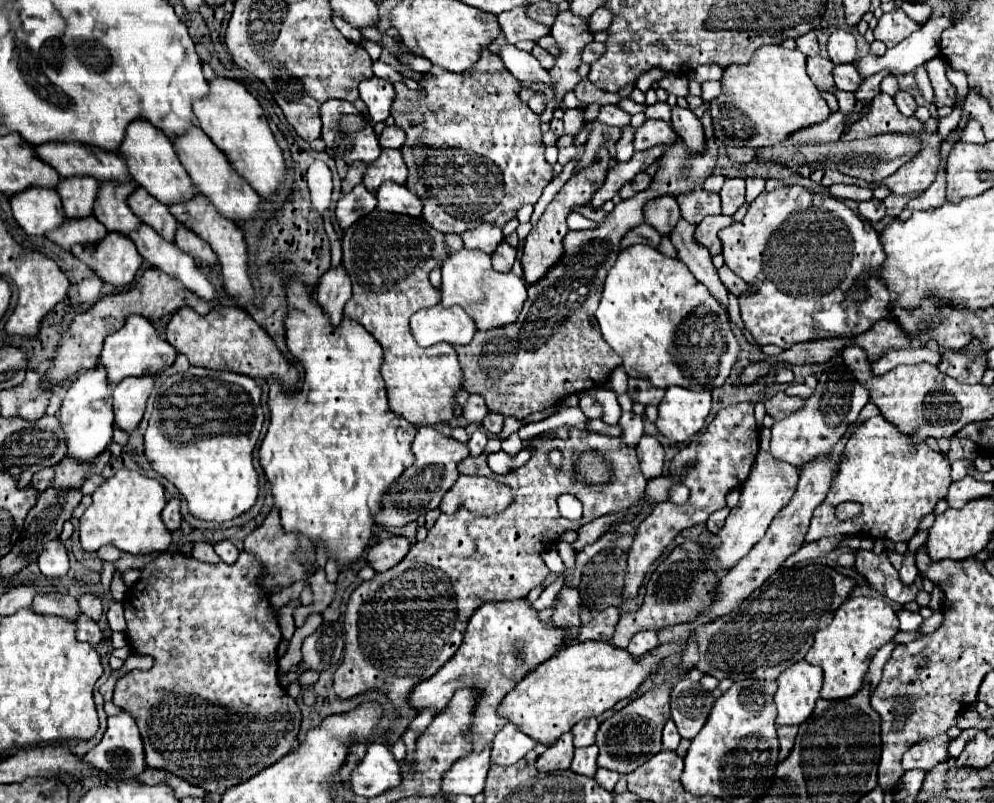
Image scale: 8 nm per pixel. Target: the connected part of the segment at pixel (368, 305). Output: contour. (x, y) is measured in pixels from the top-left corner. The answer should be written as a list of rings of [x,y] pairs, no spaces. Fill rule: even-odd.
[[[393,217],[389,223],[379,223],[379,225],[365,225],[357,221],[351,225],[345,235],[343,235],[343,269],[353,281],[353,297],[347,303],[343,317],[357,321],[363,325],[383,347],[383,365],[381,365],[381,375],[387,387],[387,397],[389,397],[389,407],[393,413],[401,415],[413,425],[421,423],[443,423],[453,417],[453,395],[455,391],[461,389],[463,375],[461,367],[457,361],[457,353],[451,345],[447,343],[437,343],[427,349],[419,347],[415,339],[409,333],[409,317],[423,309],[431,307],[441,301],[441,293],[429,283],[429,273],[435,267],[441,267],[449,253],[445,247],[445,235],[435,231],[427,221],[421,217]]]

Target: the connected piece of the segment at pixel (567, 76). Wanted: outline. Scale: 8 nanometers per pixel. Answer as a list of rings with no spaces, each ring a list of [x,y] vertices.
[[[565,11],[557,15],[551,27],[551,35],[559,45],[555,65],[549,69],[549,75],[553,79],[555,103],[559,107],[563,97],[581,81],[577,75],[577,67],[581,65],[579,53],[589,41],[593,41],[593,33],[587,27],[587,19],[575,17],[571,11]]]

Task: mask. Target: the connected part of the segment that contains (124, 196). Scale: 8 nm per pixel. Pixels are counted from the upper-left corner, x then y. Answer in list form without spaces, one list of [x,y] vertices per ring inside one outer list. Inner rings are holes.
[[[101,183],[99,185],[99,197],[95,201],[95,217],[99,223],[107,227],[109,233],[121,233],[129,235],[135,231],[141,221],[135,217],[131,207],[127,205],[129,195],[137,189],[133,183]]]

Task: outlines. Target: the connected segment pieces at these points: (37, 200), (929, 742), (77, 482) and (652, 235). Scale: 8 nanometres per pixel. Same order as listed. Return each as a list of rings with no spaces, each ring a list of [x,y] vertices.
[[[31,187],[9,201],[15,221],[27,235],[45,235],[59,229],[65,221],[61,199],[55,189]]]
[[[941,733],[931,739],[919,739],[919,743],[913,743],[909,751],[903,755],[901,765],[909,769],[933,769],[937,763],[947,761],[949,755],[949,743],[951,737],[947,733]]]
[[[103,451],[103,455],[99,455],[93,463],[83,463],[83,465],[73,459],[61,459],[55,465],[55,477],[51,481],[51,487],[55,487],[55,489],[81,489],[81,483],[87,477],[101,473],[107,461],[109,461],[109,451]]]
[[[643,223],[643,225],[637,225],[635,229],[631,229],[625,235],[623,241],[621,241],[621,245],[623,245],[623,249],[629,247],[629,245],[633,245],[633,243],[647,243],[651,247],[659,247],[661,239],[663,237],[659,235],[659,231],[655,231],[655,227],[651,227],[649,223]]]

